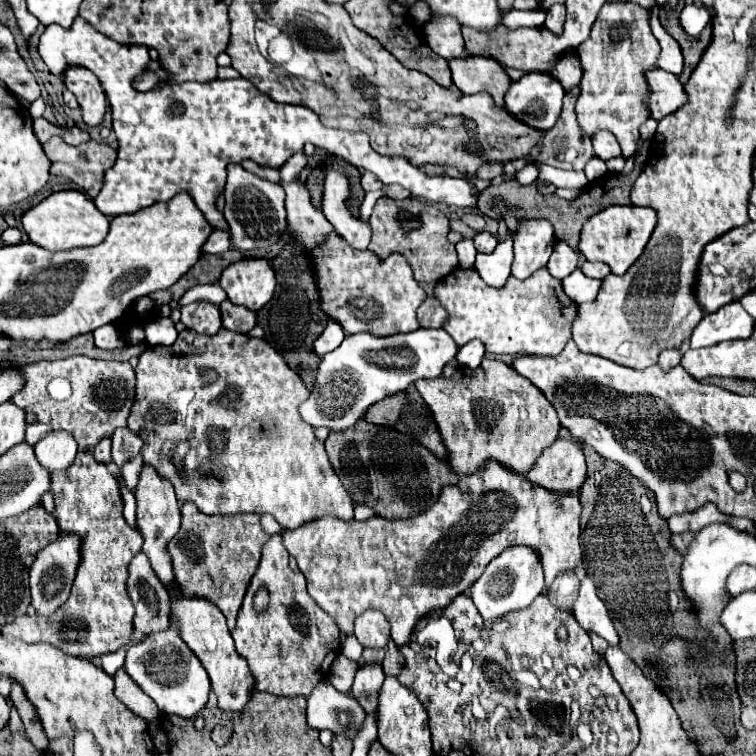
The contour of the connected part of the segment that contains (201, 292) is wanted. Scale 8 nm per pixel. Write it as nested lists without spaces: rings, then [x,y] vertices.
[[[197,285],[197,287],[193,287],[193,289],[189,289],[183,297],[181,297],[181,305],[187,305],[187,303],[191,303],[191,301],[211,301],[215,305],[219,305],[219,303],[223,303],[227,299],[227,295],[223,293],[223,289],[221,289],[221,285]]]

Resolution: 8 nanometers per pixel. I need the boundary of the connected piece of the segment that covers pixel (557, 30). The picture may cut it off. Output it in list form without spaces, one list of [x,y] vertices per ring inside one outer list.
[[[553,5],[547,13],[545,27],[549,31],[553,31],[555,35],[561,35],[563,33],[563,23],[565,23],[565,5]]]

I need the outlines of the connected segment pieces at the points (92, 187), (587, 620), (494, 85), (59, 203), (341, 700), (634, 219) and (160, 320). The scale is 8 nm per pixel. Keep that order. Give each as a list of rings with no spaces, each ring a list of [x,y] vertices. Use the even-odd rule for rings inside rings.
[[[57,136],[43,143],[43,151],[51,159],[51,173],[71,179],[91,199],[99,195],[103,175],[117,159],[117,151],[109,145],[87,141],[71,147]]]
[[[583,579],[581,581],[579,597],[577,597],[575,605],[573,605],[573,615],[575,615],[575,619],[579,621],[579,625],[585,631],[597,633],[609,645],[617,645],[619,643],[619,635],[617,635],[617,631],[615,631],[615,627],[611,623],[607,607],[597,597],[595,585],[593,585],[591,579]]]
[[[459,57],[449,61],[451,77],[457,89],[463,93],[489,93],[499,107],[503,107],[503,95],[511,85],[511,79],[505,75],[501,63],[489,57]]]
[[[57,191],[23,215],[23,227],[31,243],[47,251],[67,251],[75,247],[93,247],[103,243],[109,231],[109,219],[81,191]]]
[[[327,679],[323,687],[315,687],[307,699],[307,725],[317,731],[329,729],[353,739],[363,719],[363,707],[351,695],[339,693]]]
[[[611,205],[605,211],[593,215],[581,229],[579,251],[587,261],[607,263],[613,275],[623,275],[643,253],[657,223],[657,213],[649,207],[621,207]]]
[[[153,317],[151,321],[145,323],[145,335],[147,335],[147,343],[149,345],[173,345],[173,341],[177,339],[177,329],[175,323],[171,319],[165,317]]]

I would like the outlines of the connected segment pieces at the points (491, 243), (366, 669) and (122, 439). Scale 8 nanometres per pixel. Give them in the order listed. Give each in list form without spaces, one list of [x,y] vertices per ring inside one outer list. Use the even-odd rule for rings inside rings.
[[[487,231],[477,233],[473,241],[475,241],[475,249],[477,249],[479,253],[491,253],[491,251],[497,247],[497,239],[495,239],[491,233],[487,233]]]
[[[365,663],[357,669],[355,673],[355,683],[353,683],[353,695],[365,695],[365,693],[377,693],[383,685],[385,673],[381,663]]]
[[[127,427],[125,429],[117,429],[113,433],[111,441],[113,441],[113,461],[117,463],[117,467],[123,467],[123,463],[133,459],[143,447],[141,437],[133,435]]]

